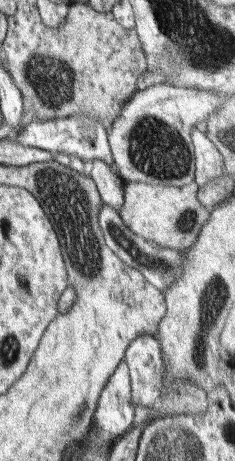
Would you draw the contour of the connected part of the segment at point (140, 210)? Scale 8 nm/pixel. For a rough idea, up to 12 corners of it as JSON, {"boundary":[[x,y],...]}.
{"boundary":[[195,180],[125,182],[118,216],[163,248],[187,250],[211,217]]}

